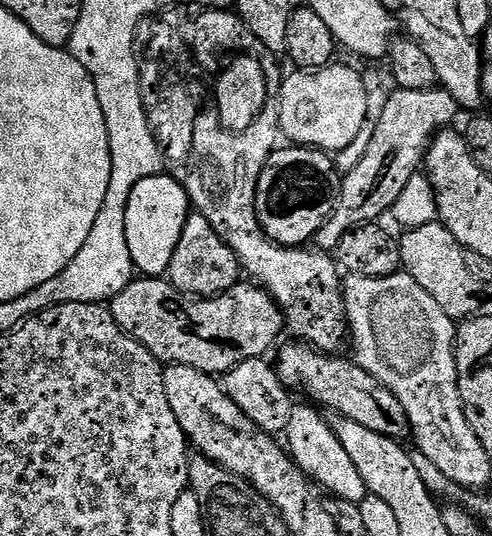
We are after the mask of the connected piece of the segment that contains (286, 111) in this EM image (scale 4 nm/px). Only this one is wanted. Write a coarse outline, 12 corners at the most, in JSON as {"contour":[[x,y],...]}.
{"contour":[[351,67],[284,78],[279,130],[337,153],[368,126]]}

